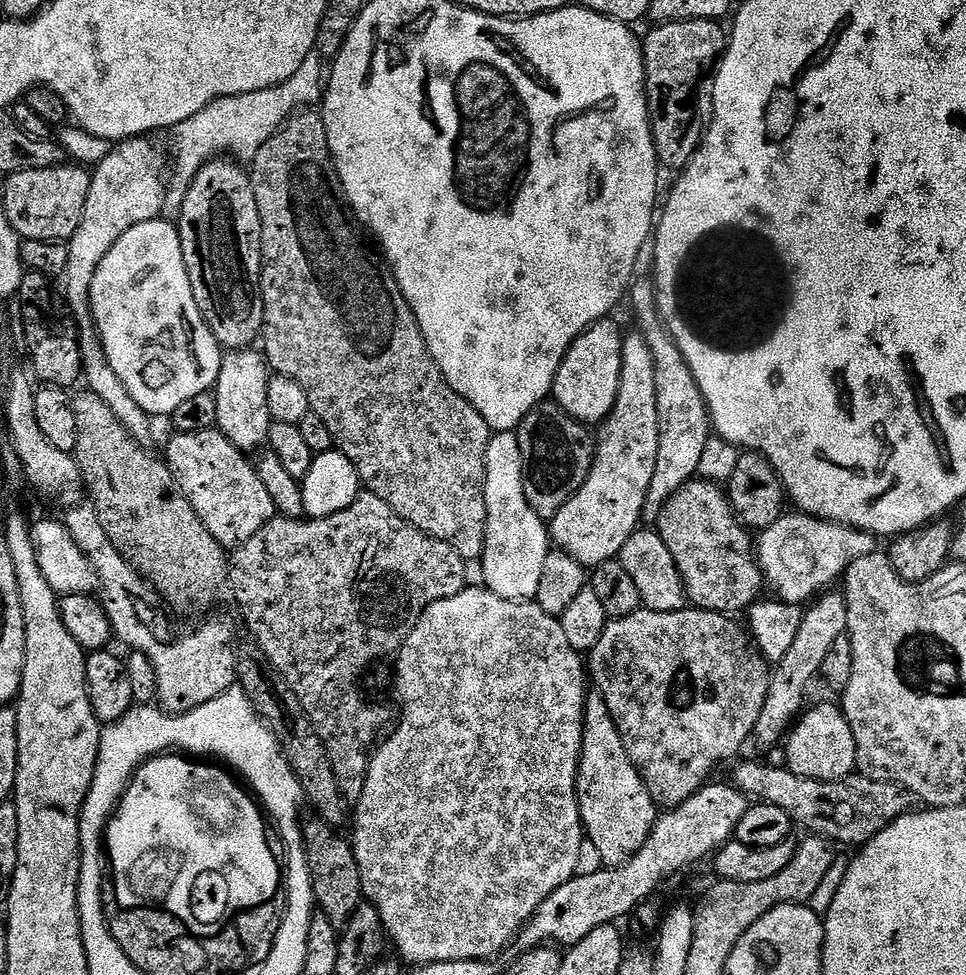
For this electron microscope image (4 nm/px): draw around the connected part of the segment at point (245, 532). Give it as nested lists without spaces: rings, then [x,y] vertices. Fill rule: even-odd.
[[[219,430],[182,432],[173,437],[168,444],[167,466],[180,492],[190,502],[190,506],[194,506],[198,518],[202,518],[206,530],[210,530],[210,534],[214,534],[214,538],[218,538],[226,550],[235,550],[250,542],[250,538],[254,538],[254,534],[258,534],[262,526],[266,526],[277,515],[274,498],[270,498],[266,486],[262,486],[262,478],[258,478],[255,463],[239,448],[235,448]]]

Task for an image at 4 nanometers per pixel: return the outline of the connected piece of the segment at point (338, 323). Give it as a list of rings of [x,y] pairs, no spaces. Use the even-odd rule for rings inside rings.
[[[296,114],[292,119],[287,120],[282,128],[279,128],[274,135],[268,139],[266,146],[262,146],[262,150],[258,150],[258,154],[250,162],[250,175],[252,178],[252,189],[254,190],[254,198],[258,202],[258,214],[262,222],[262,250],[264,251],[264,265],[260,271],[260,293],[264,299],[264,330],[262,333],[262,351],[270,365],[273,373],[290,378],[294,382],[298,382],[298,386],[302,386],[302,390],[306,390],[306,398],[311,415],[322,418],[322,422],[326,422],[326,427],[330,429],[332,435],[332,443],[346,458],[350,458],[350,462],[356,468],[356,473],[360,476],[361,485],[371,495],[382,498],[384,504],[388,504],[397,512],[400,517],[406,522],[410,522],[418,530],[422,530],[427,536],[434,537],[435,540],[441,540],[450,545],[458,555],[463,556],[465,561],[479,561],[484,554],[484,539],[486,538],[486,530],[488,529],[488,515],[486,514],[486,498],[484,497],[484,467],[486,466],[486,450],[488,449],[488,441],[492,439],[494,433],[489,428],[488,423],[482,418],[482,414],[478,414],[478,410],[474,410],[474,406],[470,406],[470,402],[466,402],[466,398],[462,398],[453,388],[446,382],[444,375],[440,373],[440,367],[434,362],[434,358],[428,352],[426,342],[422,338],[422,330],[418,326],[418,322],[414,318],[414,314],[410,310],[410,306],[406,302],[406,298],[402,294],[402,290],[398,286],[398,282],[393,278],[392,273],[385,261],[382,259],[381,253],[378,251],[377,245],[370,242],[366,235],[365,229],[362,227],[359,220],[356,219],[356,213],[353,212],[348,199],[344,193],[342,182],[336,173],[336,162],[332,159],[332,151],[328,145],[326,138],[326,130],[324,129],[323,115],[304,116],[308,114]]]

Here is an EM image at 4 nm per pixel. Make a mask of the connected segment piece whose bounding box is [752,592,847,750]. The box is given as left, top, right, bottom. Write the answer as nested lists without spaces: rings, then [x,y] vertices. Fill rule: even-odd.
[[[830,593],[821,595],[806,610],[809,611],[797,623],[794,642],[791,643],[790,650],[773,669],[766,704],[762,708],[762,714],[759,715],[759,720],[755,724],[753,732],[753,745],[756,744],[760,750],[776,745],[780,738],[782,740],[785,733],[791,729],[805,707],[804,702],[808,688],[812,680],[815,681],[819,677],[822,663],[826,660],[831,646],[834,646],[835,639],[846,634],[846,599],[844,599],[843,593]]]

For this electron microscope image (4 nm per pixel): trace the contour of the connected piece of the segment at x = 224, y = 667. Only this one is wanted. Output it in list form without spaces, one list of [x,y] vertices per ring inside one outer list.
[[[214,620],[194,630],[173,622],[172,632],[176,632],[176,640],[172,640],[172,652],[168,652],[164,644],[156,644],[152,652],[146,652],[141,657],[152,666],[160,697],[182,698],[185,711],[196,711],[229,691],[237,681],[240,660],[236,658],[233,647],[234,630],[230,623]]]

